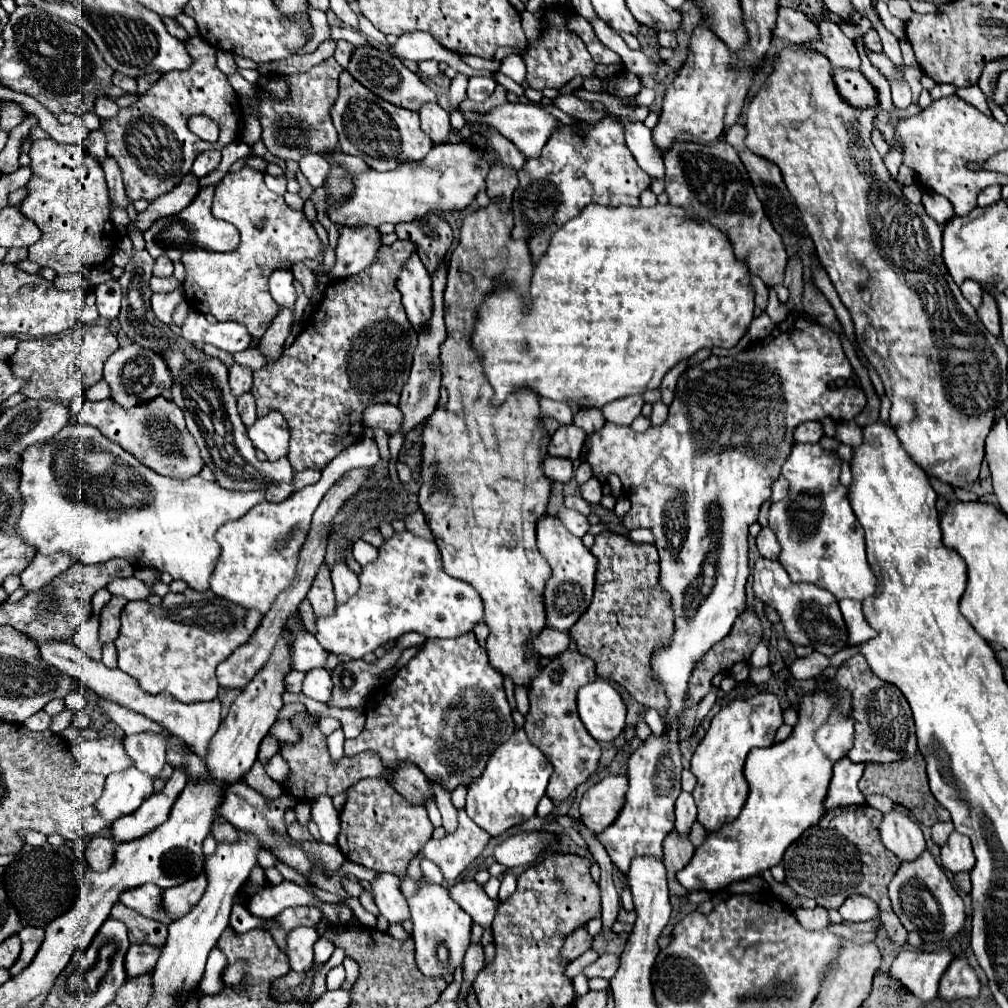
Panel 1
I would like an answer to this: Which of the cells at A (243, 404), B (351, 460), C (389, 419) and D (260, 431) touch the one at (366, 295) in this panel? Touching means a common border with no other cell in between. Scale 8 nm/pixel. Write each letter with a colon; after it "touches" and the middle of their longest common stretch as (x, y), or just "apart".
A: touches (254, 404)
B: touches (341, 451)
C: touches (376, 403)
D: touches (287, 425)

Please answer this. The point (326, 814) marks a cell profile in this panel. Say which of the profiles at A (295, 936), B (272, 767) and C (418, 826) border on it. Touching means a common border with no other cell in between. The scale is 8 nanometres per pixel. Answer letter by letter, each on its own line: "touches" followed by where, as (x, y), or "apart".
A: apart
B: apart
C: touches (339, 827)

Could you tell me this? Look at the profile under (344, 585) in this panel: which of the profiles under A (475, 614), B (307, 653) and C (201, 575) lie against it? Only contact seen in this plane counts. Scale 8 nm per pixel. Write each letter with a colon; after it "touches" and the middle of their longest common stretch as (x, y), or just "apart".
A: touches (354, 593)
B: apart
C: apart

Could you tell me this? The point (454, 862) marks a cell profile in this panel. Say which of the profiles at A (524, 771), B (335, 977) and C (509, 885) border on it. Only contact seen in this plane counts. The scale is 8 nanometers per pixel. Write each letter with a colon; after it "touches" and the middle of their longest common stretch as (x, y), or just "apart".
A: touches (477, 824)
B: apart
C: apart

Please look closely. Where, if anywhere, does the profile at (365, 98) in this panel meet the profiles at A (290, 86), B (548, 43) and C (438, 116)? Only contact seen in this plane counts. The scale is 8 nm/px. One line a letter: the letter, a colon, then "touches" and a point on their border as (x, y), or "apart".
A: touches (332, 106)
B: apart
C: touches (421, 127)

